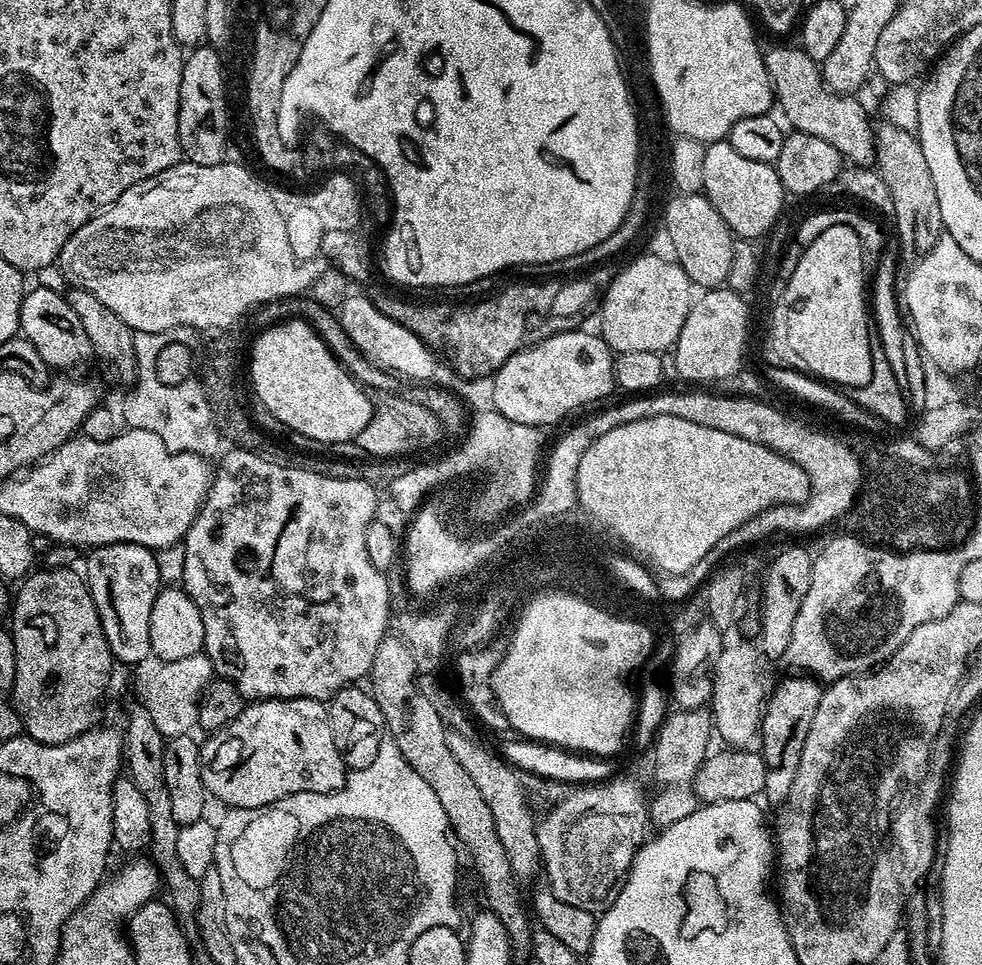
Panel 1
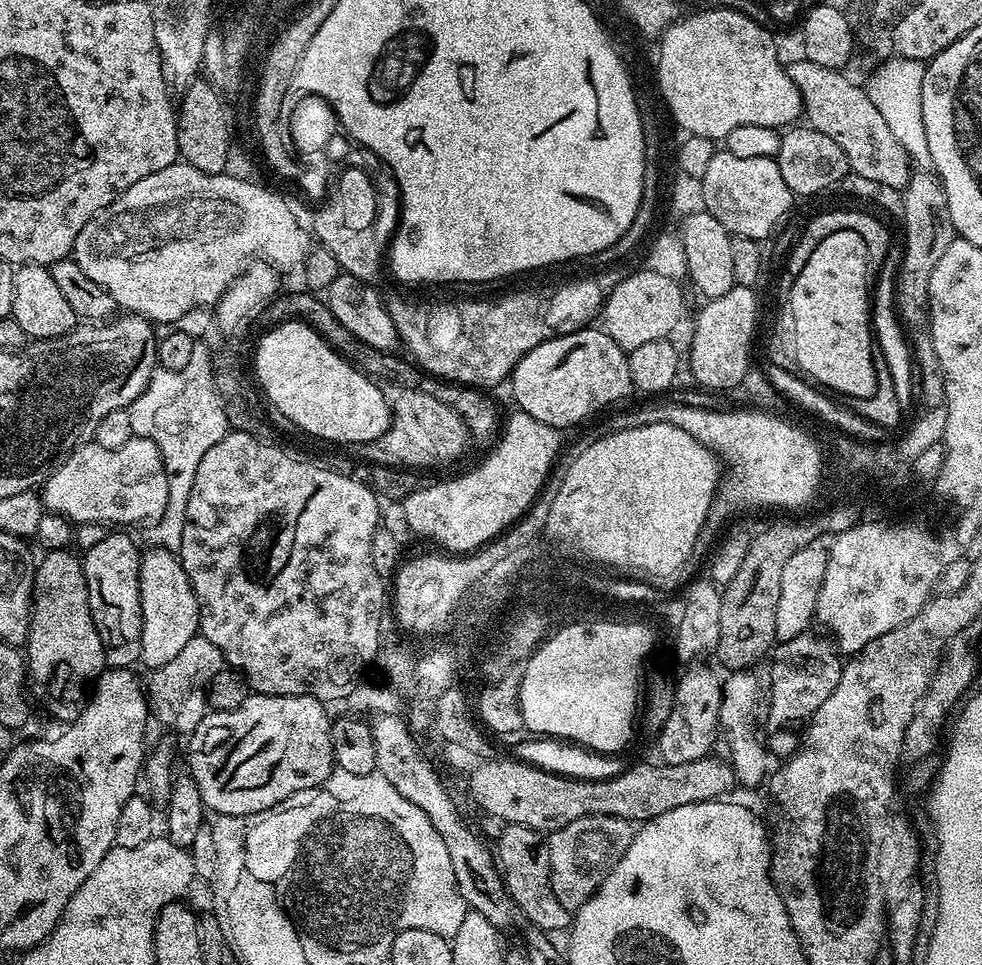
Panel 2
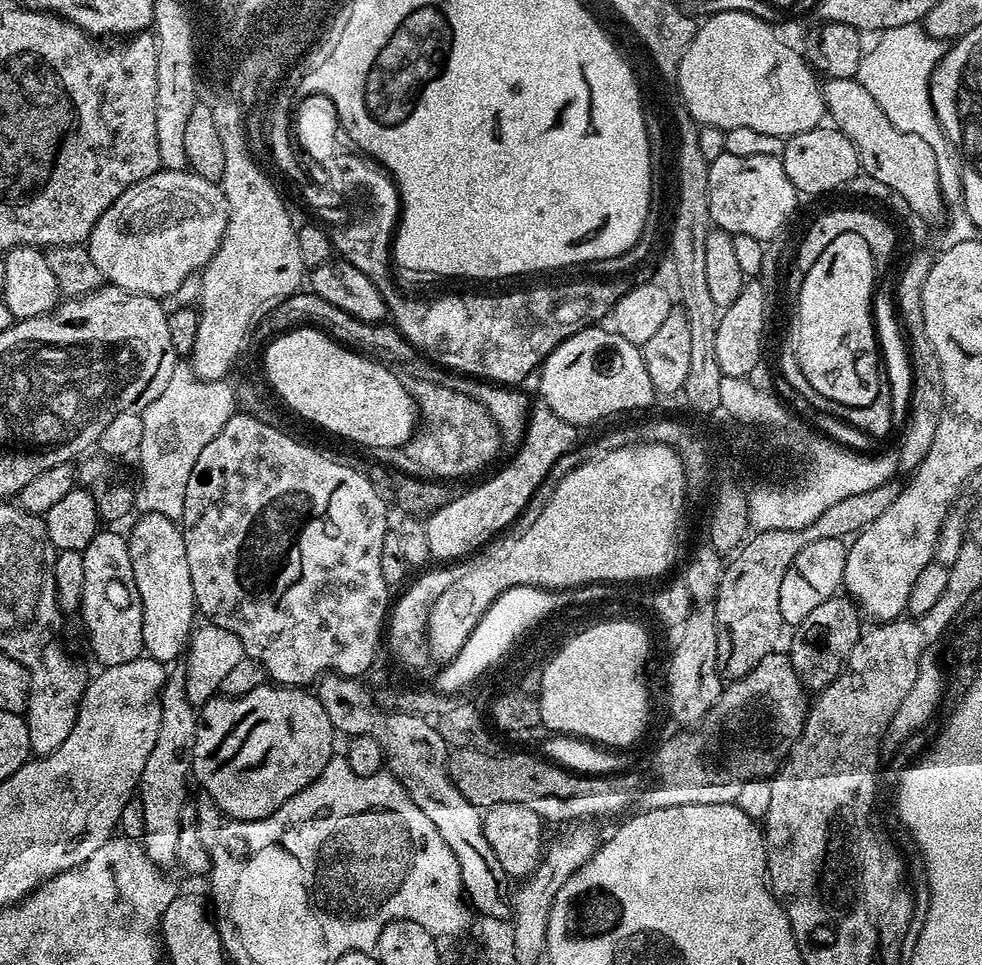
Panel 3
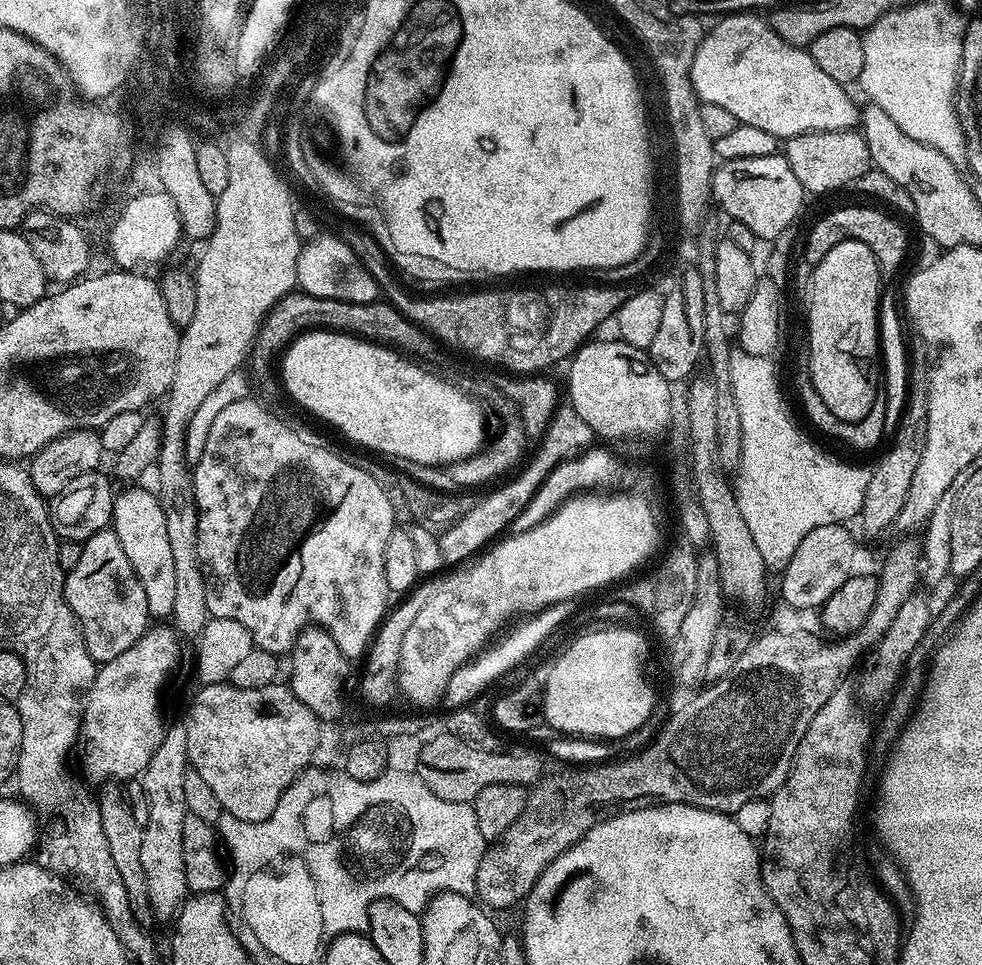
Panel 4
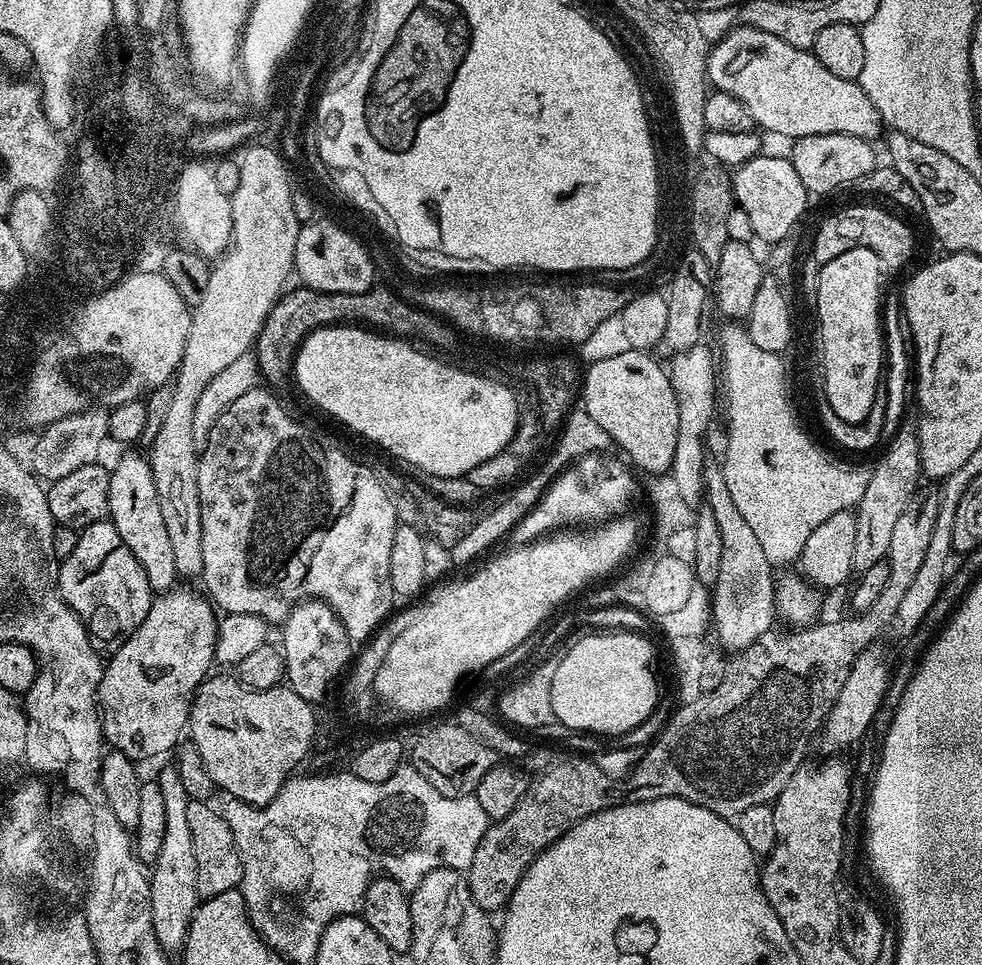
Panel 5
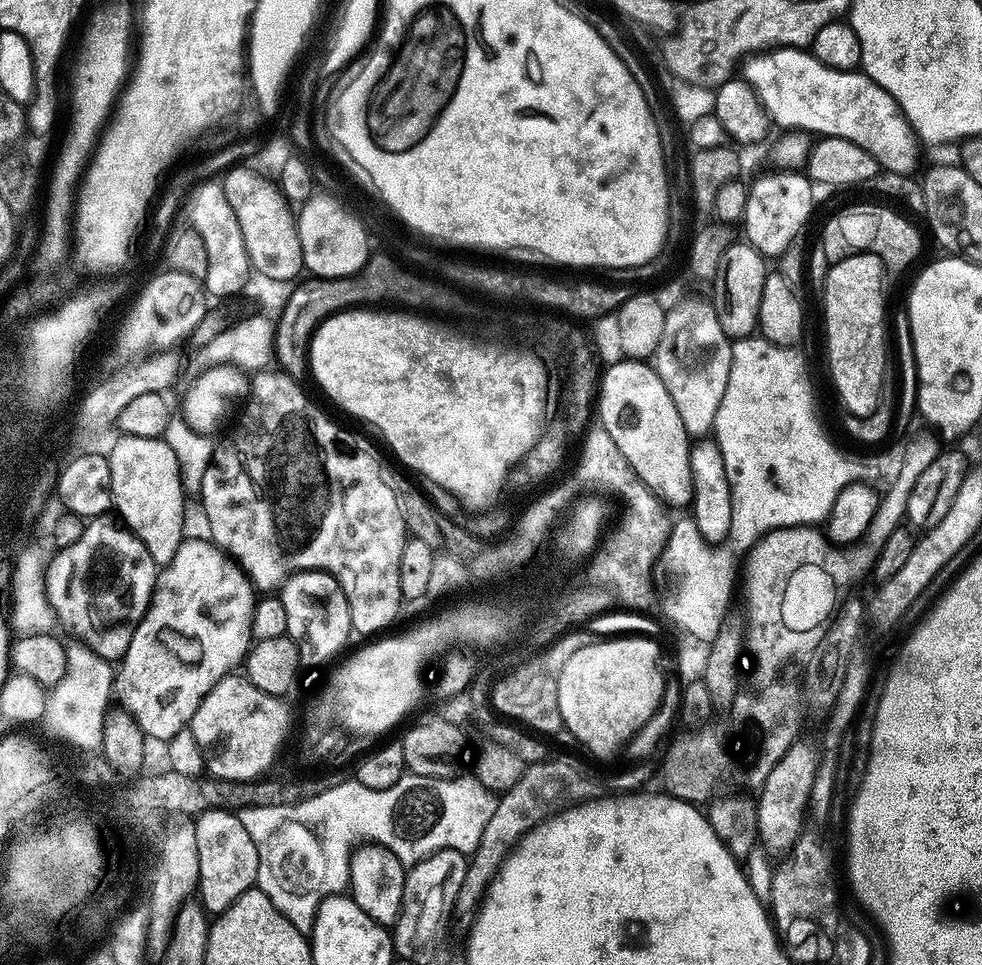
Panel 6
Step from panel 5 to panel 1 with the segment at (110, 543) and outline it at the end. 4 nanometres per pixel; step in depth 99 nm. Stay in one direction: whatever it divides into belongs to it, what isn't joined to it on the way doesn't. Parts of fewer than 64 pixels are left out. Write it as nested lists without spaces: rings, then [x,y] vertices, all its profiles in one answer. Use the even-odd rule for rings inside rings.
[[[102,544],[91,552],[86,579],[106,642],[119,663],[137,666],[152,656],[150,610],[154,610],[154,598],[162,587],[155,551],[137,544]]]

